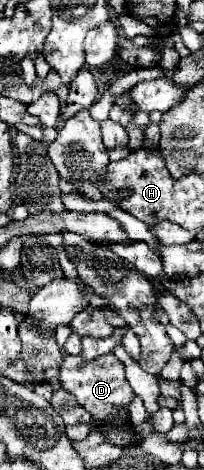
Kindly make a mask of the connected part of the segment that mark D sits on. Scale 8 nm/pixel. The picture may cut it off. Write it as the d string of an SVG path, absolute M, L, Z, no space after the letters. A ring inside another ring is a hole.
M114 354L100 356L92 362L82 362L82 356L64 356L58 378L62 388L74 394L78 404L84 406L94 420L108 417L116 408L129 415L128 404L132 402L134 392L124 376L124 364Z

